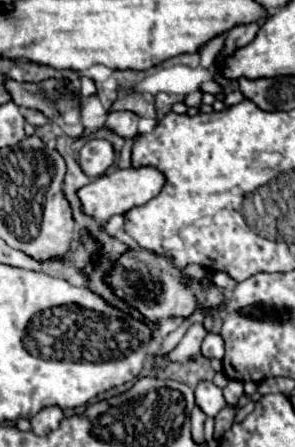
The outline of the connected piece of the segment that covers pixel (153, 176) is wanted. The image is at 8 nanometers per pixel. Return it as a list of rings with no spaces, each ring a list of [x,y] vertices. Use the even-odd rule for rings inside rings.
[[[142,165],[142,167],[128,167],[128,169],[114,169],[112,173],[106,173],[98,179],[94,179],[90,185],[82,187],[78,191],[78,197],[82,201],[84,213],[96,217],[100,223],[108,221],[112,215],[126,213],[132,207],[144,205],[150,199],[154,199],[166,185],[166,177],[158,167]]]

